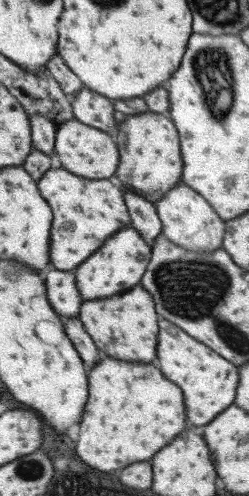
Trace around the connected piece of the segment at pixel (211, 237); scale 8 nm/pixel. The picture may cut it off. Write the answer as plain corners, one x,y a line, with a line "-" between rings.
178,182
178,186
167,190
154,204
156,216
161,222
160,231
174,246
190,252
214,252
216,248
221,248
223,220
198,192
194,192
186,184

